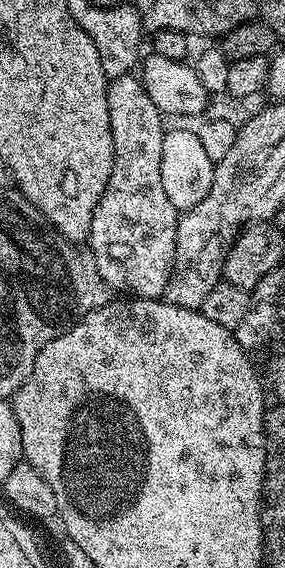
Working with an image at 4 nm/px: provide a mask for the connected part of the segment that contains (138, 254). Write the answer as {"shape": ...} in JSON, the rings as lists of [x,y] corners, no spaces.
{"shape":[[[129,73],[120,75],[113,79],[108,84],[107,89],[107,113],[110,115],[111,137],[114,141],[114,165],[111,166],[110,180],[107,181],[106,189],[103,191],[102,197],[95,207],[91,219],[91,231],[88,234],[88,250],[92,254],[92,260],[95,263],[95,268],[98,269],[99,275],[106,281],[111,290],[120,291],[119,294],[140,299],[157,299],[163,296],[165,287],[169,281],[169,274],[172,272],[173,255],[176,252],[176,237],[177,237],[177,221],[180,213],[174,209],[169,197],[166,195],[166,189],[163,188],[161,175],[162,161],[162,141],[166,134],[166,126],[164,127],[163,114],[154,105],[154,101],[150,100],[150,95],[146,93],[144,84],[139,79],[139,76]]]}

